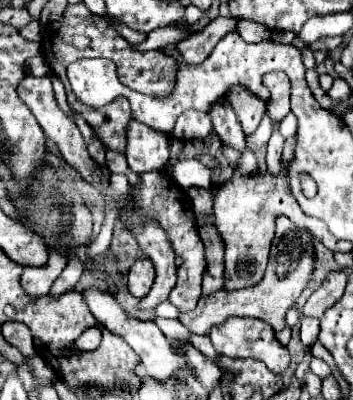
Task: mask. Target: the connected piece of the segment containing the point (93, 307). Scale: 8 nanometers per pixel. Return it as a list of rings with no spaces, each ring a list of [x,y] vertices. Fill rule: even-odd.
[[[98,289],[84,291],[84,301],[88,303],[92,315],[94,315],[108,331],[112,331],[114,335],[120,335],[122,339],[126,339],[126,341],[130,343],[130,347],[140,355],[140,363],[144,365],[146,375],[152,377],[154,381],[164,383],[164,381],[168,381],[168,379],[174,375],[176,369],[188,367],[186,359],[184,359],[182,355],[176,355],[176,351],[172,349],[170,341],[166,339],[166,335],[158,329],[158,325],[156,325],[154,321],[142,323],[142,321],[138,321],[138,319],[128,317],[128,315],[122,311],[122,307],[114,301],[112,295],[108,295],[108,293],[104,293],[104,291],[98,291]]]

